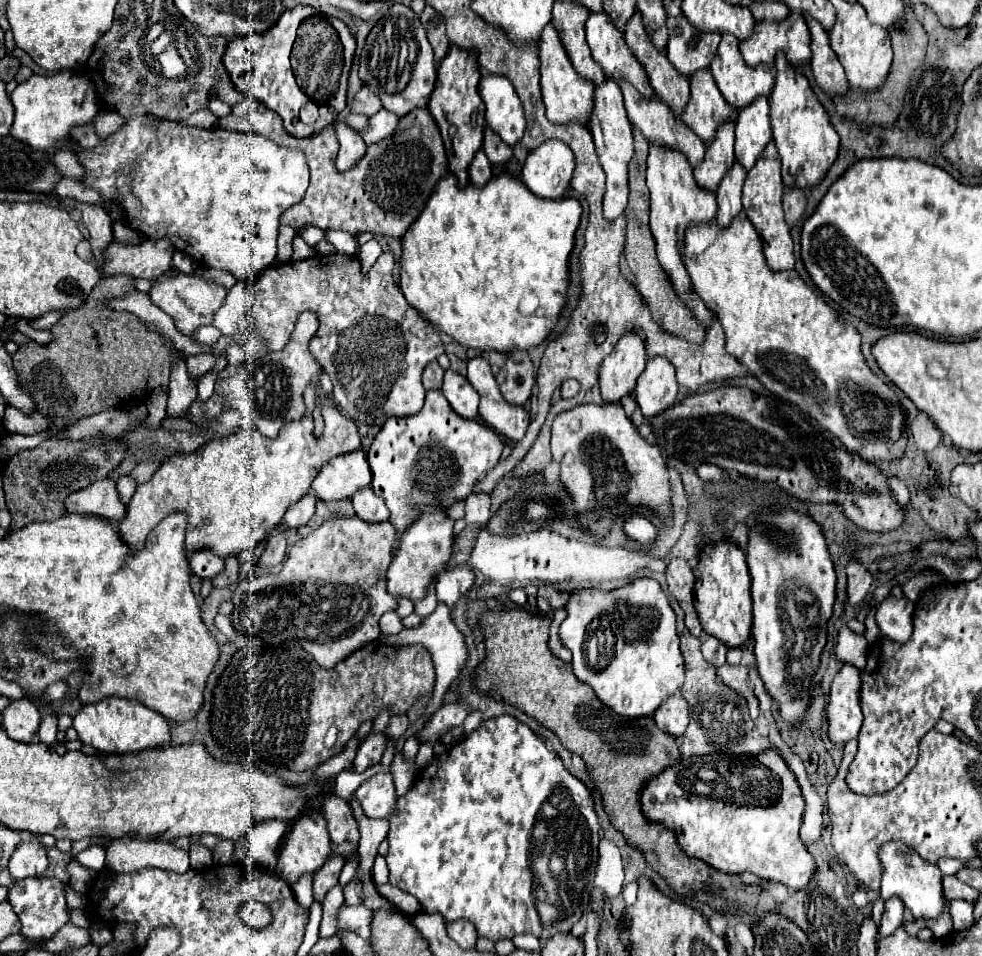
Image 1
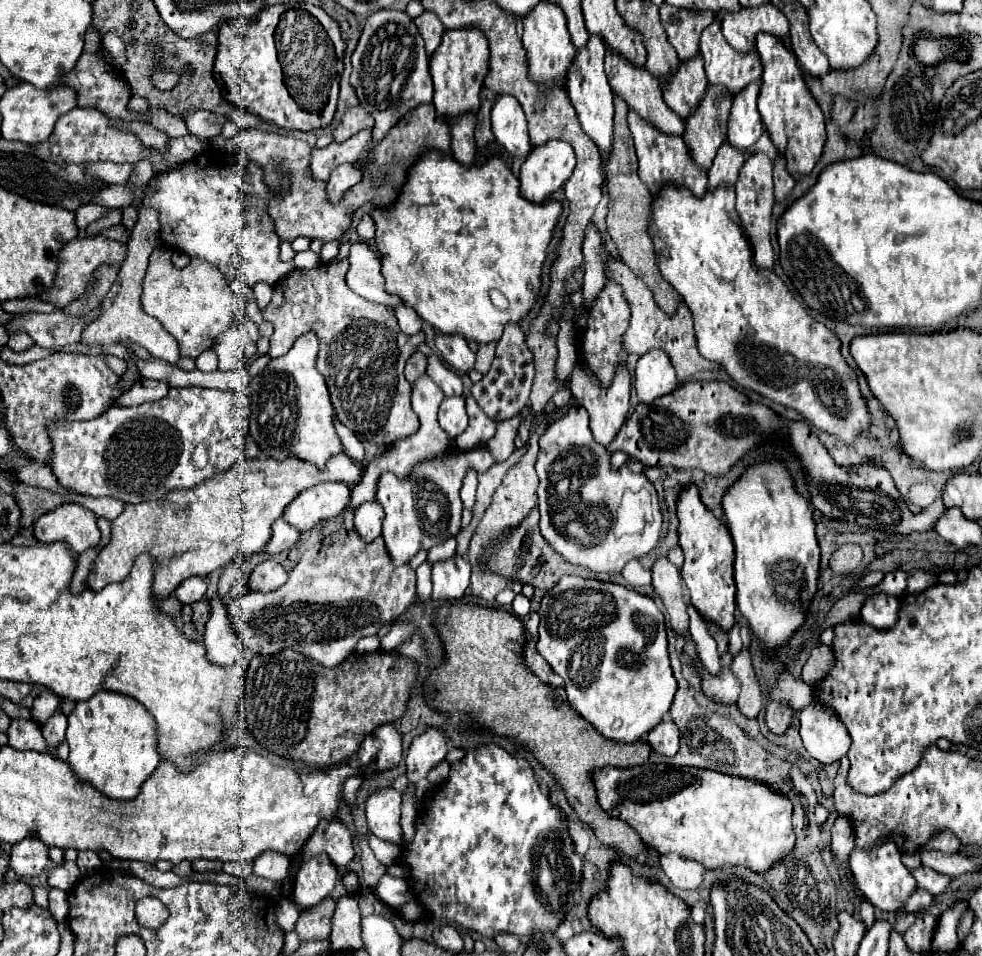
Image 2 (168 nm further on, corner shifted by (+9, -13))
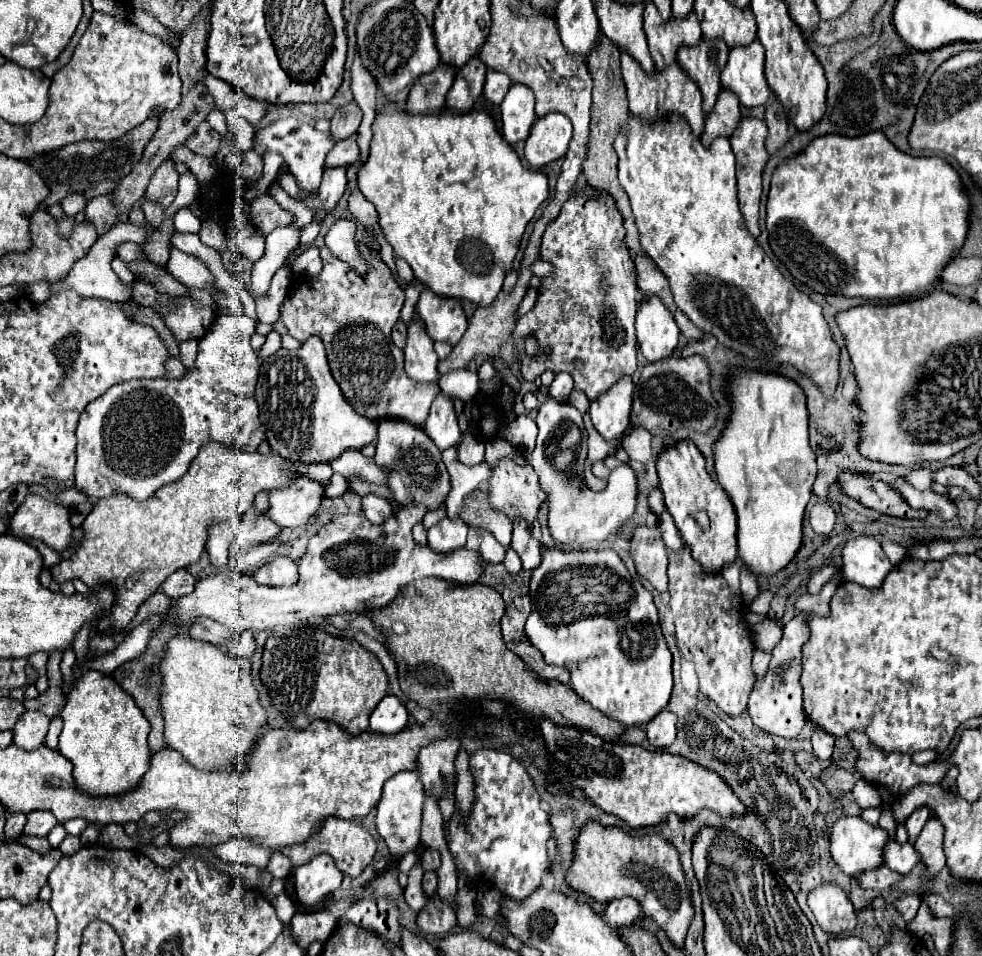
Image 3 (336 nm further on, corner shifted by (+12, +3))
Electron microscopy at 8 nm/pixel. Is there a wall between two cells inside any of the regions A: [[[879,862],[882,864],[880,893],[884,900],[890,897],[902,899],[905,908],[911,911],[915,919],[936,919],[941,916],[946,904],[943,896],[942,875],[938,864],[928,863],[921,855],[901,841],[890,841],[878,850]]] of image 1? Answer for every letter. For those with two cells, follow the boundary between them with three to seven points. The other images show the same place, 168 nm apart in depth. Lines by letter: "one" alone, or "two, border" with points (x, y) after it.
A: one

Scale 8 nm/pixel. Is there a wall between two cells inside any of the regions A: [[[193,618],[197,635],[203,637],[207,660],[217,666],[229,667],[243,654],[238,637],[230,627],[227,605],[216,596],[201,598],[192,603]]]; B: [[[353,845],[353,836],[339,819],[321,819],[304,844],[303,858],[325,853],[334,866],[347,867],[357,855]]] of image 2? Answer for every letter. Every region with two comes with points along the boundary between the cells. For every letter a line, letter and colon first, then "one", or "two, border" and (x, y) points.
A: two, border (209, 600), (209, 616), (205, 621), (203, 636)
B: one

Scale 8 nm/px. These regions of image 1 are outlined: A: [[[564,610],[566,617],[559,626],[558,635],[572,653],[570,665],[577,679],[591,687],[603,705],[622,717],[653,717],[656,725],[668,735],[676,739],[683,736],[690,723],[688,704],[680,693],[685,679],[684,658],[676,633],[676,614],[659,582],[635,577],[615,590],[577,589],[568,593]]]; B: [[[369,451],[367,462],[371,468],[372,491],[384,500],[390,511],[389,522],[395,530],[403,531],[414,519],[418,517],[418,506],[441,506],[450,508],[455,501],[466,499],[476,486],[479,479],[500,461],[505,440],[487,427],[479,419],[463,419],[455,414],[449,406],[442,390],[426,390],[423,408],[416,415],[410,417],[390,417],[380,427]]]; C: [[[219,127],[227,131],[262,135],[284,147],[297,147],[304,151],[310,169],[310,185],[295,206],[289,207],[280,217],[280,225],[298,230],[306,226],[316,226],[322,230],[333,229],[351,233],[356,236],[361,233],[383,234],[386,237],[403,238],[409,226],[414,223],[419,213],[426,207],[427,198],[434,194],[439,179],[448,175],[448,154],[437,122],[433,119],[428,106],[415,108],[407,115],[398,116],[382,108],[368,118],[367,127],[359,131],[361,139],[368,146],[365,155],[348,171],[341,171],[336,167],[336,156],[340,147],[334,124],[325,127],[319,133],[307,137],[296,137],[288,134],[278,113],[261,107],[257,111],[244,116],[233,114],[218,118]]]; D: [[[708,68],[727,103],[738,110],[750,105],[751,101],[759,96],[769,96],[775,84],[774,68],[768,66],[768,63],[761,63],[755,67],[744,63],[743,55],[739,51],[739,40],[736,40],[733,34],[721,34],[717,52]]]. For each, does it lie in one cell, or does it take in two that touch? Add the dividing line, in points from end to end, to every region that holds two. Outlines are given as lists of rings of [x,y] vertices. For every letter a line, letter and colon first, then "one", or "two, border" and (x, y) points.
A: two, border (679, 692), (671, 694), (654, 711), (653, 716)
B: one
C: two, border (400, 118), (390, 134), (368, 146)
D: one

